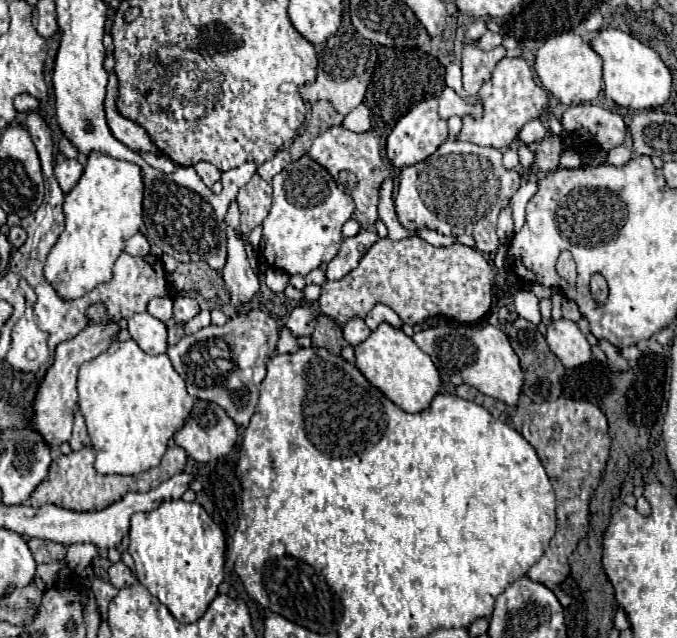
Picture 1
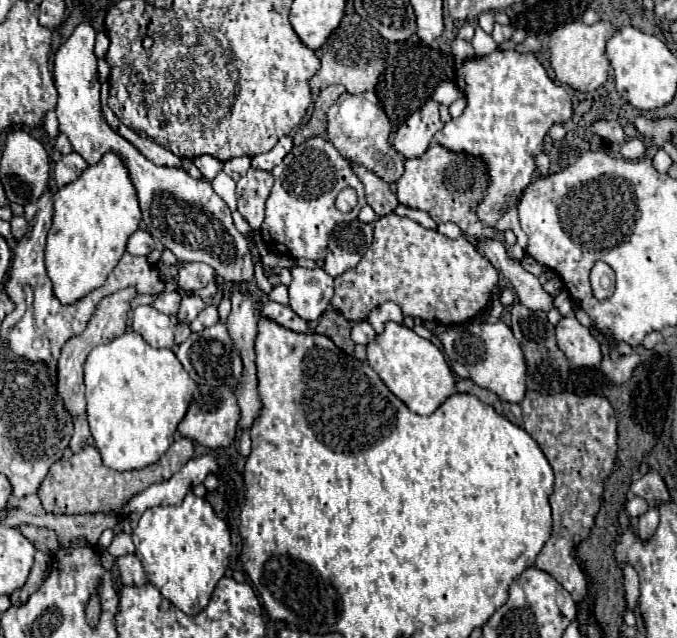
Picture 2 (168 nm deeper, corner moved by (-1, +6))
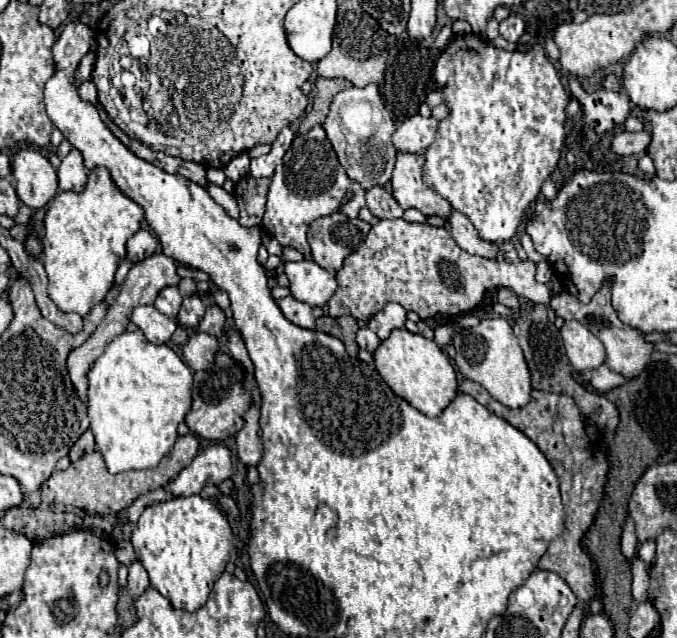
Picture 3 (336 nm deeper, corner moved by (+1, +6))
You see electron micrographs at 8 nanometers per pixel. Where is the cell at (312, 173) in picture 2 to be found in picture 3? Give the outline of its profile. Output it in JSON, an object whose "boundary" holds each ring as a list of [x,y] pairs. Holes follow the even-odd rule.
{"boundary":[[[313,126],[305,134],[297,134],[291,148],[283,156],[283,166],[275,170],[267,194],[267,210],[263,216],[263,230],[277,238],[281,246],[291,246],[303,252],[311,252],[307,246],[307,228],[313,220],[341,212],[349,220],[358,217],[359,210],[365,206],[365,190],[349,180],[347,172],[337,160],[337,154],[331,142],[325,136],[323,126]],[[345,194],[353,194],[351,200],[345,200]]]}

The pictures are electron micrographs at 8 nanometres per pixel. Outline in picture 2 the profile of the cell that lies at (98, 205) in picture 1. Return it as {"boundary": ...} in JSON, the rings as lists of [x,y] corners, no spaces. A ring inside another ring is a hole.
{"boundary":[[[107,152],[97,164],[87,166],[77,180],[59,188],[53,196],[53,202],[55,202],[55,216],[53,216],[53,228],[47,234],[45,266],[53,282],[53,292],[59,298],[59,302],[73,304],[91,290],[99,288],[113,272],[113,268],[117,266],[117,262],[125,252],[127,238],[139,228],[141,210],[137,202],[137,190],[129,178],[127,166],[115,152]]]}

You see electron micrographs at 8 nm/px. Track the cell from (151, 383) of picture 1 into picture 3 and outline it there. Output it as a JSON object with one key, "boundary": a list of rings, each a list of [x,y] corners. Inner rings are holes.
{"boundary":[[[141,330],[117,336],[103,352],[103,356],[89,370],[89,418],[95,442],[105,458],[111,474],[125,470],[155,468],[159,460],[173,448],[177,440],[177,426],[191,410],[191,368],[165,344],[153,344]]]}

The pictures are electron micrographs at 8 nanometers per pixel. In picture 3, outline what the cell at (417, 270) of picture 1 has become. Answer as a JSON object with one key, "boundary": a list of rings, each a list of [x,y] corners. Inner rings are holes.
{"boundary":[[[403,218],[373,224],[363,244],[345,258],[335,276],[339,286],[329,300],[329,316],[333,318],[353,316],[357,320],[369,320],[389,302],[417,312],[423,320],[435,314],[457,316],[459,312],[471,312],[487,290],[499,286],[507,286],[517,296],[543,304],[551,320],[555,322],[557,318],[551,308],[551,290],[547,284],[535,280],[535,264],[531,260],[519,260],[515,250],[503,258],[475,256],[459,248],[445,228],[415,224]]]}

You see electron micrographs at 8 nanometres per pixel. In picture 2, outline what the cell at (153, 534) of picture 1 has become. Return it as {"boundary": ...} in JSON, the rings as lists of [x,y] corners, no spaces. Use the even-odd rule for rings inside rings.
{"boundary":[[[191,492],[179,506],[157,506],[145,510],[137,522],[137,528],[133,530],[133,544],[135,544],[135,556],[141,560],[147,580],[187,616],[197,616],[207,606],[213,588],[223,578],[229,566],[229,554],[231,554],[231,536],[227,524],[215,516],[211,504],[205,498],[197,498]]]}

